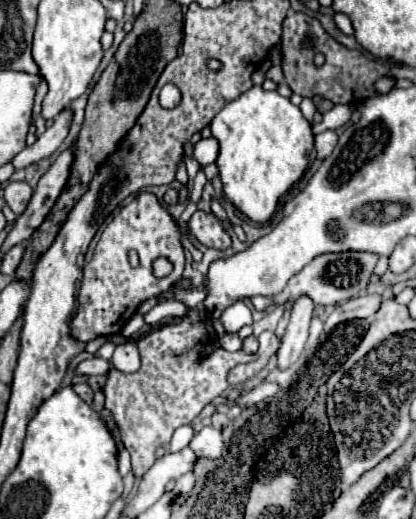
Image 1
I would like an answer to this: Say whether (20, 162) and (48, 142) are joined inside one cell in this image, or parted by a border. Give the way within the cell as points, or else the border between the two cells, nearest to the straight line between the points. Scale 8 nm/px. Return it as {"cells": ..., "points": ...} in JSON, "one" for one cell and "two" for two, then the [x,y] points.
{"cells":"one","points":[[35,154]]}

